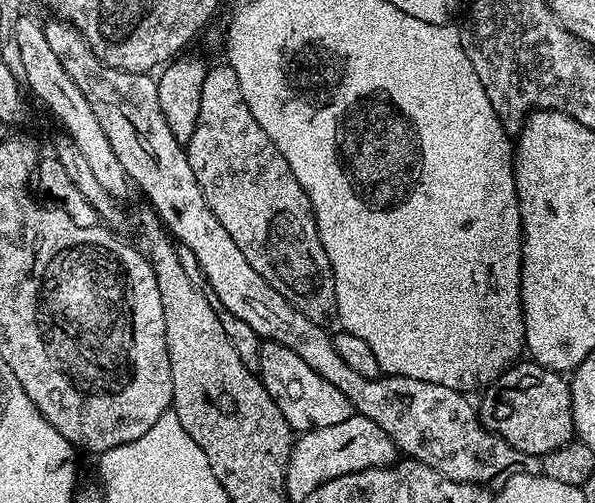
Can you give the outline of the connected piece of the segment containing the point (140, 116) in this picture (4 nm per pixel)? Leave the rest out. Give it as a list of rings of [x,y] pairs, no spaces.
[[[50,18],[50,21],[45,21],[44,27],[48,46],[55,52],[56,58],[60,58],[60,66],[64,66],[68,78],[72,78],[72,82],[76,82],[80,94],[84,94],[84,98],[88,100],[88,106],[92,106],[92,114],[96,114],[96,122],[100,122],[100,126],[104,130],[104,134],[112,146],[112,150],[116,150],[116,158],[120,158],[120,166],[124,166],[124,170],[130,178],[131,185],[133,185],[137,191],[139,188],[139,190],[146,195],[146,200],[150,203],[147,205],[158,215],[158,219],[162,222],[162,227],[170,233],[171,237],[173,237],[181,247],[192,250],[192,254],[196,254],[198,269],[201,270],[205,283],[210,283],[211,289],[209,288],[209,291],[212,293],[213,299],[217,301],[221,307],[228,309],[236,318],[240,318],[240,322],[248,322],[248,326],[252,326],[252,330],[256,330],[256,334],[262,340],[280,342],[280,346],[288,346],[288,350],[292,350],[292,354],[300,354],[300,358],[304,358],[304,362],[308,362],[308,366],[312,366],[312,370],[316,370],[316,374],[320,374],[320,378],[328,378],[328,382],[332,382],[332,386],[336,386],[336,390],[340,390],[340,394],[344,394],[344,398],[348,398],[348,402],[352,402],[352,406],[357,415],[368,418],[372,422],[376,422],[376,426],[380,426],[380,430],[384,430],[384,434],[388,434],[388,438],[392,438],[392,442],[398,447],[399,453],[405,454],[411,460],[418,460],[420,463],[427,464],[432,470],[444,474],[444,478],[452,478],[456,482],[464,482],[465,484],[481,484],[486,486],[491,483],[489,480],[494,480],[497,476],[502,478],[507,474],[517,474],[519,472],[526,472],[530,476],[537,476],[541,473],[542,462],[539,457],[529,456],[520,450],[516,450],[511,444],[499,438],[497,434],[485,428],[480,419],[479,409],[475,407],[475,405],[474,408],[470,405],[469,395],[460,393],[448,386],[440,386],[436,382],[424,382],[416,378],[379,374],[375,380],[369,380],[360,374],[356,374],[356,370],[352,370],[352,366],[348,366],[348,362],[344,362],[344,358],[340,358],[340,354],[336,354],[336,346],[334,345],[331,333],[329,331],[326,333],[325,330],[322,329],[325,327],[323,327],[319,321],[308,318],[303,312],[296,310],[296,306],[292,306],[292,302],[288,302],[288,298],[284,298],[284,294],[280,294],[267,280],[260,278],[260,274],[256,274],[256,270],[252,270],[252,262],[248,262],[248,258],[244,258],[244,254],[240,254],[240,246],[236,246],[236,242],[232,242],[232,234],[228,234],[228,230],[224,230],[224,226],[220,226],[216,214],[212,214],[212,210],[208,206],[208,202],[204,198],[204,194],[196,182],[196,174],[192,174],[192,166],[186,157],[185,147],[178,144],[176,138],[172,138],[172,130],[168,130],[168,122],[164,122],[164,113],[160,110],[160,94],[158,93],[157,79],[155,79],[153,75],[145,72],[121,72],[115,68],[110,68],[103,60],[96,58],[96,54],[88,46],[86,39],[84,39],[84,37],[66,20]]]

